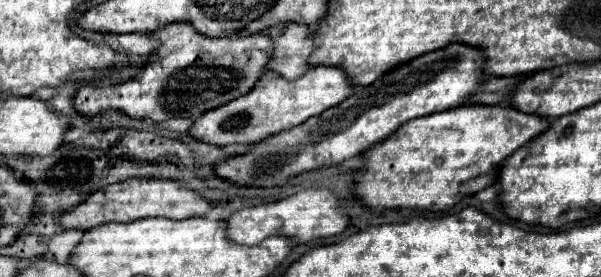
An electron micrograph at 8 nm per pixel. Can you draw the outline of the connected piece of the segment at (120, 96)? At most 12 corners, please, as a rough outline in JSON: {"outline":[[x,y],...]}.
{"outline":[[190,22],[134,80],[82,84],[76,110],[196,120],[268,70],[268,32],[210,38]]}

